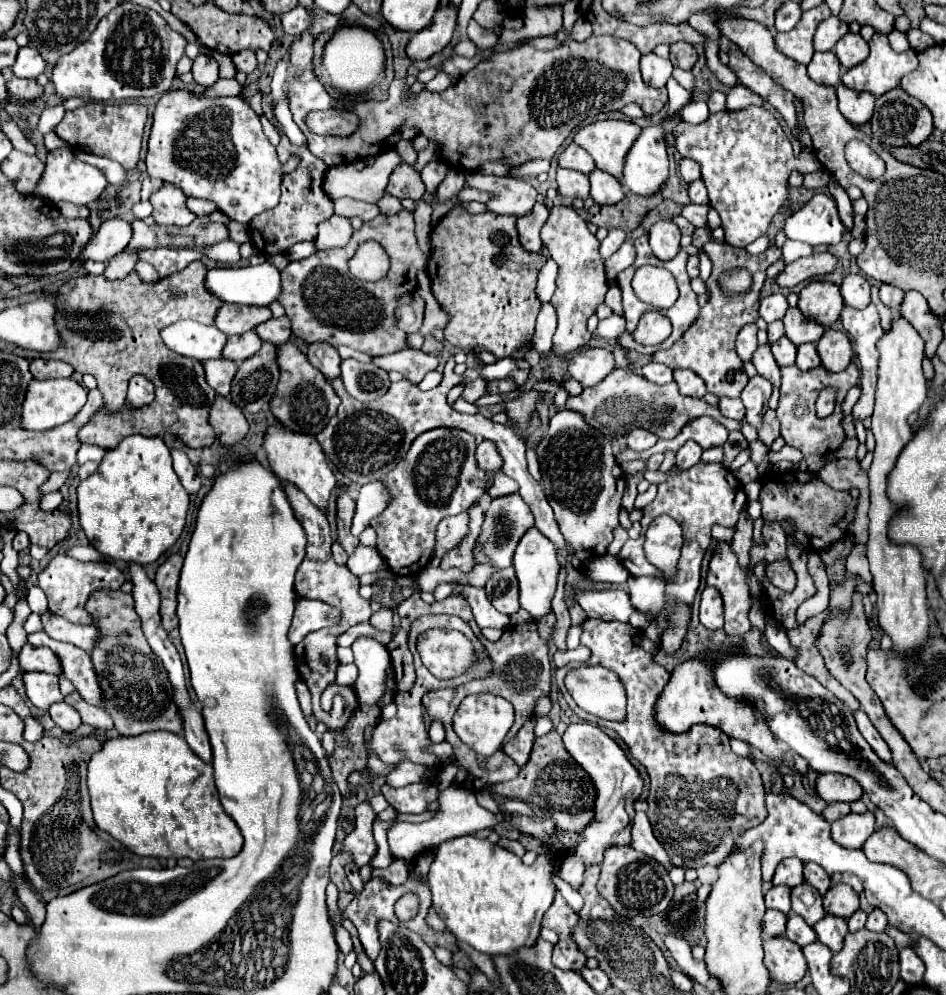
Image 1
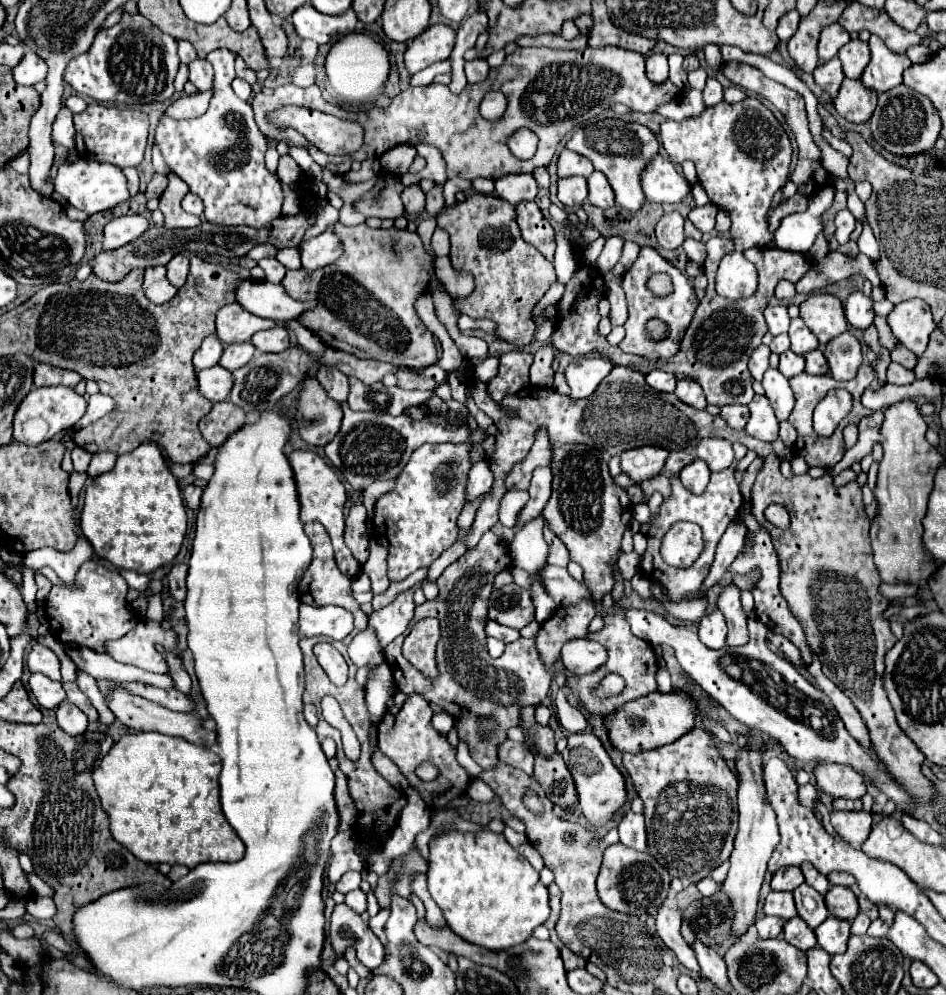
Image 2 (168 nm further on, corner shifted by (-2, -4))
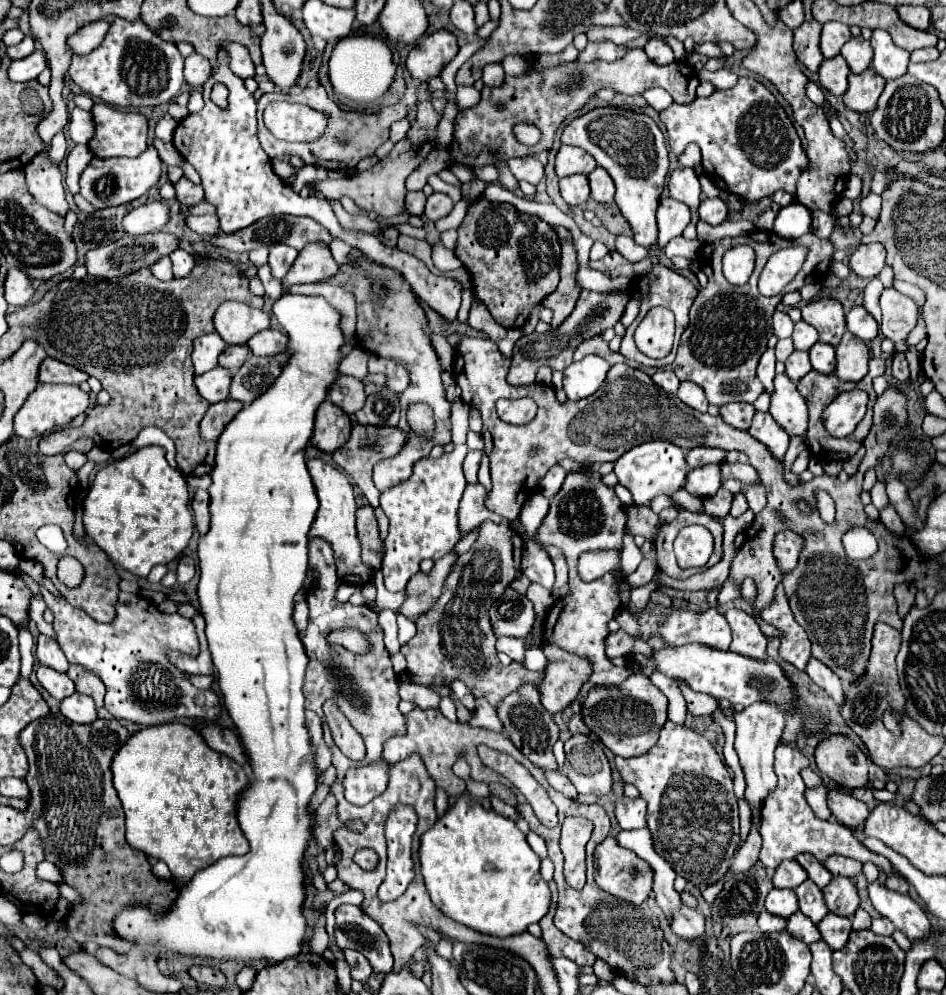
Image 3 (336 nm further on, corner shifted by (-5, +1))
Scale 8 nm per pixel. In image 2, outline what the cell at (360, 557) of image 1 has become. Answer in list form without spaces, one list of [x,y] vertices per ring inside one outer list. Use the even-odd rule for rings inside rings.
[[[360,571],[360,575],[356,575],[352,579],[352,591],[354,593],[362,593],[362,591],[370,591],[370,579],[364,571]]]

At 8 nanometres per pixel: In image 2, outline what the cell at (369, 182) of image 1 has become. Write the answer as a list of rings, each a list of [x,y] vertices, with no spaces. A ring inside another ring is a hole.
[[[398,145],[380,157],[380,167],[386,173],[404,175],[416,157],[414,145]]]

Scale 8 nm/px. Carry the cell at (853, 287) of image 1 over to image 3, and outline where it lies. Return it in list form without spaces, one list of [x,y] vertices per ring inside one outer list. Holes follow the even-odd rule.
[[[853,306],[849,310],[849,314],[847,314],[847,330],[855,338],[859,338],[865,344],[869,344],[877,336],[879,326],[877,326],[877,322],[873,320],[873,316],[863,306]]]

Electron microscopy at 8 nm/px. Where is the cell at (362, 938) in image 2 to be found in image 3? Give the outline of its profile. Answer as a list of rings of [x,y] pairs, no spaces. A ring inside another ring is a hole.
[[[343,904],[335,910],[337,928],[335,940],[341,950],[351,948],[361,952],[375,972],[389,974],[393,968],[391,950],[383,950],[383,942],[377,942],[377,922],[373,922],[359,906]]]

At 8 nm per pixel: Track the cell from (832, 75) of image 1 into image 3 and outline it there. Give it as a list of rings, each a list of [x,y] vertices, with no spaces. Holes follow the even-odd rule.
[[[843,56],[823,60],[823,64],[819,68],[821,86],[837,96],[841,96],[847,90],[847,76],[849,76],[849,66]]]

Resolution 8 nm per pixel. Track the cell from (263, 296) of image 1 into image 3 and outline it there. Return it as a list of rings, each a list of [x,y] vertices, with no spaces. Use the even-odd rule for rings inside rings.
[[[283,294],[275,304],[273,304],[273,314],[277,318],[277,322],[283,326],[283,330],[287,332],[287,350],[289,350],[289,358],[287,364],[281,370],[281,376],[277,376],[277,380],[267,388],[265,394],[261,394],[257,400],[253,400],[253,404],[243,406],[241,412],[225,426],[223,434],[217,440],[217,456],[215,456],[215,466],[211,472],[211,480],[213,484],[209,486],[209,494],[211,494],[211,528],[209,532],[199,540],[199,568],[201,568],[201,580],[199,580],[199,588],[197,588],[197,596],[199,596],[199,604],[201,604],[201,614],[205,616],[207,622],[207,640],[209,640],[209,650],[213,656],[213,664],[215,664],[215,672],[219,676],[219,688],[223,692],[223,704],[229,712],[229,716],[233,718],[235,726],[239,728],[239,736],[243,742],[243,748],[247,750],[249,756],[249,764],[253,770],[253,780],[249,784],[249,788],[241,794],[239,798],[239,826],[249,842],[250,850],[245,856],[227,856],[221,858],[219,862],[215,862],[213,866],[197,872],[197,876],[185,886],[181,888],[181,896],[177,900],[177,904],[173,906],[173,912],[167,912],[165,916],[153,916],[147,908],[127,908],[125,912],[119,912],[115,916],[115,932],[125,938],[131,940],[135,944],[141,946],[143,952],[149,950],[157,950],[157,954],[163,958],[167,956],[167,952],[175,952],[181,956],[205,956],[205,958],[215,958],[215,960],[243,960],[249,962],[253,958],[265,958],[265,960],[275,960],[281,962],[285,958],[297,956],[301,952],[301,942],[305,940],[305,916],[303,916],[303,898],[305,898],[305,888],[303,888],[303,868],[301,868],[301,858],[303,852],[307,848],[307,844],[311,842],[311,830],[313,830],[313,814],[309,814],[309,800],[311,794],[317,788],[317,774],[315,774],[315,764],[313,758],[315,754],[311,752],[311,742],[309,742],[309,734],[305,728],[305,708],[303,708],[303,678],[305,678],[305,668],[307,668],[307,656],[303,650],[303,644],[299,640],[297,628],[293,624],[293,596],[303,588],[305,582],[305,574],[307,574],[307,532],[315,520],[315,512],[319,508],[319,500],[315,494],[315,486],[311,482],[311,476],[307,472],[307,464],[305,464],[305,448],[309,438],[313,436],[313,424],[315,424],[315,412],[317,408],[327,400],[327,392],[329,388],[335,384],[335,380],[341,376],[339,374],[339,362],[343,358],[341,348],[345,346],[345,334],[341,330],[341,314],[323,298],[323,296],[301,296],[301,294]]]

